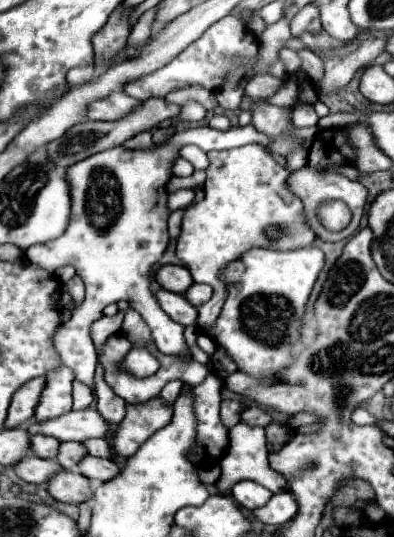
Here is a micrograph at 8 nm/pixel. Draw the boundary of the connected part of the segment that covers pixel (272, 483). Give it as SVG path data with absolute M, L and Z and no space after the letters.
M238 423L230 429L230 447L226 451L226 455L220 459L220 479L216 481L216 489L220 495L224 495L226 491L230 491L238 481L250 479L256 481L260 485L264 485L266 489L270 489L272 493L282 493L288 491L288 483L286 479L272 471L270 463L268 463L268 451L266 451L266 437L264 437L264 427L252 427L248 423Z

